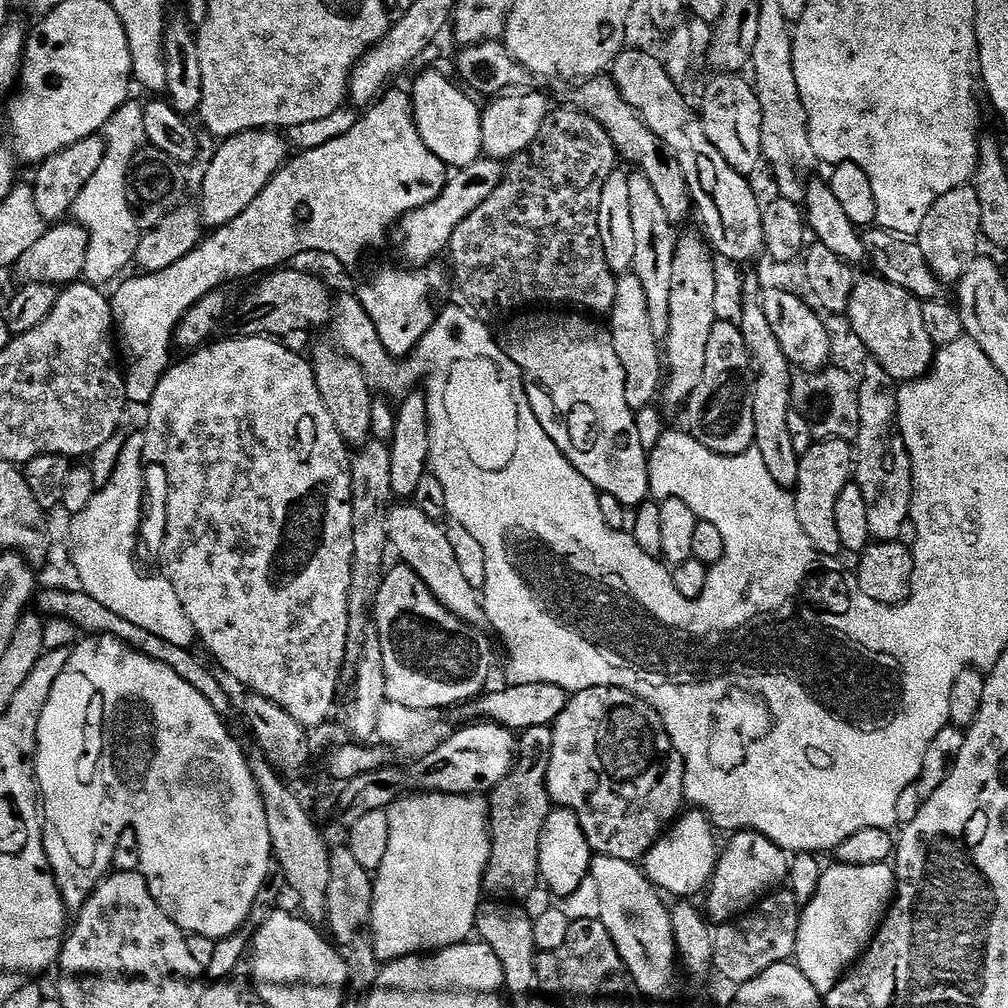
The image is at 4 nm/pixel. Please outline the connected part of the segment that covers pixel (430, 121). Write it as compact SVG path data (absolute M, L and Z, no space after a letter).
M424 72L417 78L416 85L410 88L412 113L418 134L422 134L422 142L426 142L430 151L452 170L470 166L475 160L481 159L484 150L481 105L476 105L471 100L473 97L459 83L456 84L451 84L440 72Z

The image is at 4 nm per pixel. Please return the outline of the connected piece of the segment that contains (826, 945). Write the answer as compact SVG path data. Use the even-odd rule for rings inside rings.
M833 863L833 868L825 867L818 882L817 893L810 903L803 905L798 926L798 942L794 963L806 974L810 986L821 994L827 994L838 986L838 982L848 975L856 961L868 951L876 931L883 924L893 900L896 899L896 870L891 863L874 866L850 866Z

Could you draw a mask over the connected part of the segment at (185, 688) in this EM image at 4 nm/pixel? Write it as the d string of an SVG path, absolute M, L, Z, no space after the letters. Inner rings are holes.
M88 636L87 638L81 639L79 643L72 648L70 662L66 662L66 670L62 670L62 674L58 674L58 682L54 682L54 690L50 690L50 699L46 702L46 710L42 710L42 722L38 722L38 738L36 739L36 783L38 785L39 795L42 797L44 849L46 850L46 858L50 862L52 873L56 879L56 885L64 899L65 908L69 910L80 909L88 900L88 895L99 886L100 881L113 871L112 859L114 858L115 847L118 846L119 835L122 834L124 828L130 826L135 830L138 838L138 846L141 847L141 864L139 871L144 873L146 882L150 886L150 894L154 894L154 902L158 902L158 906L162 906L162 910L185 932L185 934L196 934L202 929L203 936L218 941L222 938L226 938L230 934L241 931L241 929L245 927L244 923L246 925L249 923L250 917L256 907L258 890L262 890L262 886L266 882L267 871L274 867L274 857L272 854L272 843L270 842L270 830L266 827L266 806L262 806L262 794L258 790L258 782L254 782L254 774L248 765L245 749L240 749L239 742L228 733L228 728L224 725L224 719L225 717L214 710L214 706L205 696L198 694L198 690L194 690L194 686L190 686L190 682L185 682L183 678L178 678L178 674L174 670L170 670L170 666L166 666L162 662L150 658L145 652L138 652L135 648L129 648L128 645L123 644L121 640L117 640L115 636ZM96 748L104 749L96 756ZM108 800L112 804L117 803L116 809L114 809L113 812L108 809Z

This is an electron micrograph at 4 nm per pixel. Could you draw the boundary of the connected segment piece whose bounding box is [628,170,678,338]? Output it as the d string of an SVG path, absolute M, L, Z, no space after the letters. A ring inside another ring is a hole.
M639 170L629 175L630 214L634 214L634 262L632 272L642 282L646 290L646 302L650 305L650 322L654 325L657 338L667 337L670 318L670 277L674 270L674 250L678 239L677 225L670 222L666 209L658 198L658 190L650 183L650 178Z

